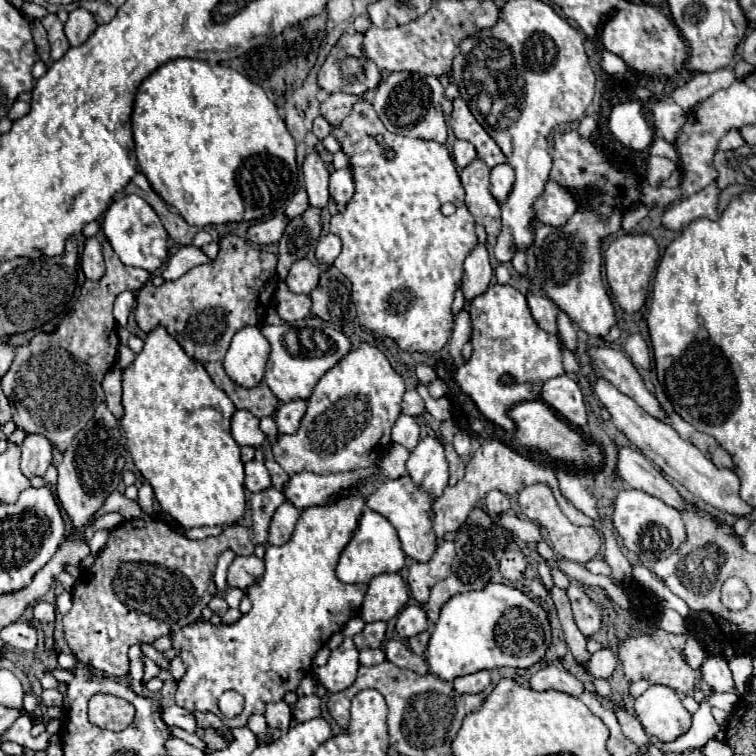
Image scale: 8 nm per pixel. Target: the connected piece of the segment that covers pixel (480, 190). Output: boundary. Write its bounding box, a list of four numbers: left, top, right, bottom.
[461,160,501,246]

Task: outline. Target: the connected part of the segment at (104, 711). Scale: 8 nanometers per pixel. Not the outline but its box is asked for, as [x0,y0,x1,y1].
[88,694,135,730]

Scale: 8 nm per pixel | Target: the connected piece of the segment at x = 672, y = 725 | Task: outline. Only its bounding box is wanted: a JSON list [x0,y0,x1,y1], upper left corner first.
[635,686,691,742]

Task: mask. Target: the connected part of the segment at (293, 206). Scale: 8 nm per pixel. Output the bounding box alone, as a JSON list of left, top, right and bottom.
[285,190,309,220]

